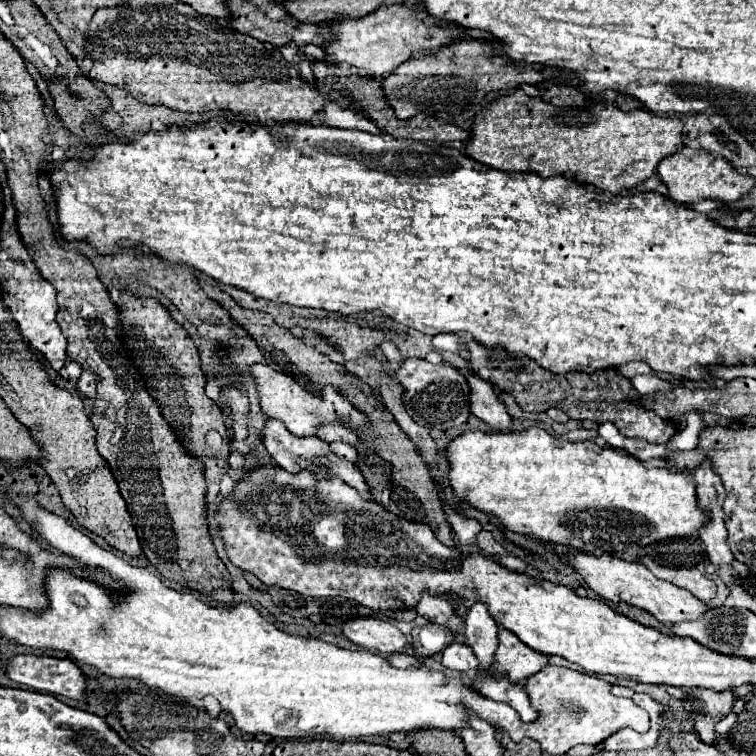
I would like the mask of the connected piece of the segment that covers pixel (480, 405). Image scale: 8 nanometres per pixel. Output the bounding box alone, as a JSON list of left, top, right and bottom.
[466,374,512,430]

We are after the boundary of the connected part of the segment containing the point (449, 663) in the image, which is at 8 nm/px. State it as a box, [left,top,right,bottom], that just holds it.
[442,642,478,672]

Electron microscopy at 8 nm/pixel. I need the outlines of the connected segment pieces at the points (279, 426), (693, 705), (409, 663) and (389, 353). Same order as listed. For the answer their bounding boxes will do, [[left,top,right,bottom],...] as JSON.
[[262,418,372,498],[682,690,734,744],[388,654,422,670],[380,342,402,364]]

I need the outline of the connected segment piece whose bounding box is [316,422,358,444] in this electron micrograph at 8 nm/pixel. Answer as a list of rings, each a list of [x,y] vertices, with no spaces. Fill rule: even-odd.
[[[336,422],[326,424],[326,428],[320,428],[316,436],[324,438],[326,442],[334,442],[334,440],[342,440],[342,442],[348,442],[348,444],[358,442],[358,438],[356,438],[356,434],[354,434],[354,432],[350,432],[348,428],[340,426],[340,424],[336,424]]]

